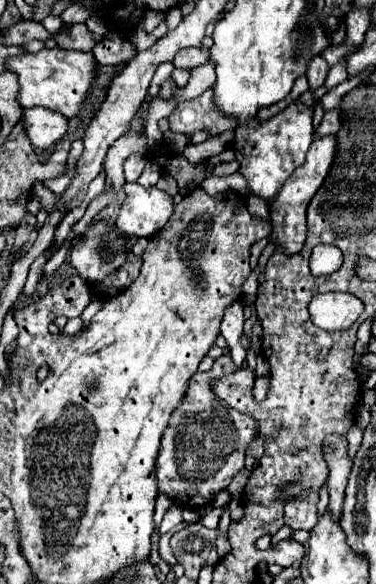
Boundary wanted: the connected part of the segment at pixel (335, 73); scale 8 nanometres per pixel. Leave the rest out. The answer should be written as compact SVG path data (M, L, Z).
M346 57L340 59L334 67L330 67L330 71L328 71L328 79L326 79L324 87L332 89L332 87L336 87L338 83L342 83L344 79L348 79L348 75L346 75Z

